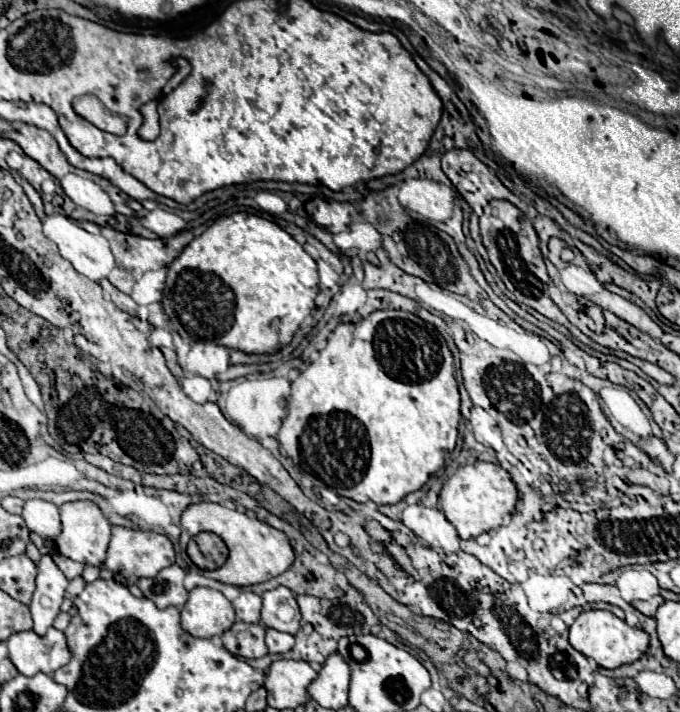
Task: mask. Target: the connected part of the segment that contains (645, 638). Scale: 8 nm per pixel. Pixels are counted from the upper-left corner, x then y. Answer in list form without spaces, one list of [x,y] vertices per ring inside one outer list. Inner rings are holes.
[[[591,609],[591,611],[583,611],[569,627],[569,643],[585,657],[595,659],[597,665],[605,669],[615,669],[641,659],[649,647],[649,635],[643,629],[629,627],[623,619],[619,619],[611,611]]]

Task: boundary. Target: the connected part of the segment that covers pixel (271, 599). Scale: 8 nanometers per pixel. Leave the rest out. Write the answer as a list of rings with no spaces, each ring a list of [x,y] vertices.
[[[277,587],[263,593],[261,623],[265,627],[295,635],[299,629],[299,621],[301,621],[301,613],[295,595],[287,587]]]

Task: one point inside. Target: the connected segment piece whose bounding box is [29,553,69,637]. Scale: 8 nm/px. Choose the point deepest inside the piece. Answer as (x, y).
(46, 604)

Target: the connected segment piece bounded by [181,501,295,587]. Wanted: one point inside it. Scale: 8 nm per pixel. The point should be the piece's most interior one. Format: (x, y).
(258, 552)

